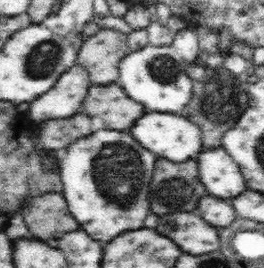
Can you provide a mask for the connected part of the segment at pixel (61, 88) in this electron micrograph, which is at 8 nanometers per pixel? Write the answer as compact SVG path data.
M74 65L68 69L68 73L60 75L54 87L28 102L26 111L32 120L40 123L50 119L70 118L80 111L91 85L83 67Z

